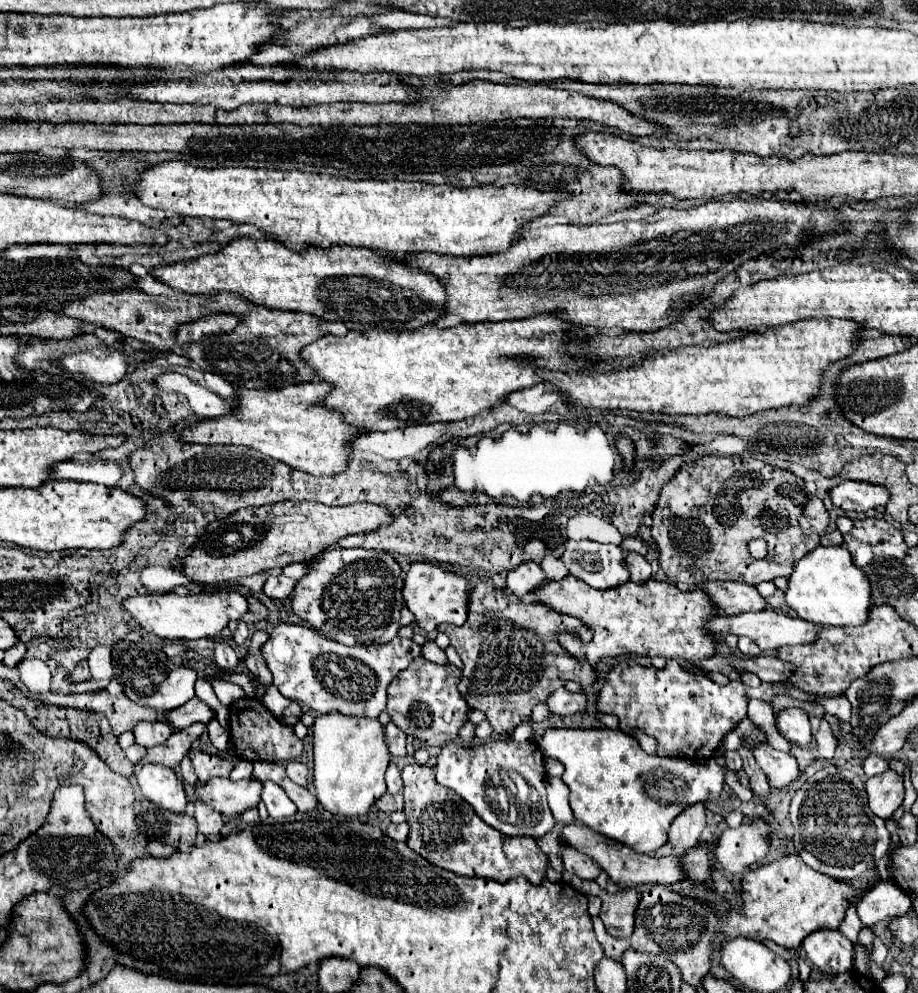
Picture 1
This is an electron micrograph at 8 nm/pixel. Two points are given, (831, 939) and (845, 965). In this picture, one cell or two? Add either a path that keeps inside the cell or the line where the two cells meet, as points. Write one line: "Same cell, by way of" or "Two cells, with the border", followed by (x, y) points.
Same cell, by way of (844, 959)

